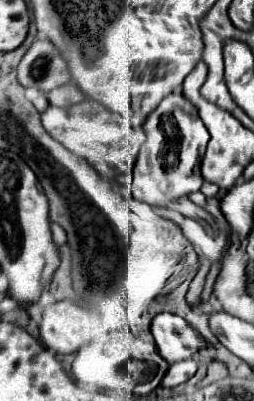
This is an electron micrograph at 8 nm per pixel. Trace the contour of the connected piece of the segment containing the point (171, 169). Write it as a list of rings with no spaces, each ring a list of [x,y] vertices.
[[[170,93],[170,97],[164,97],[162,101],[164,107],[160,107],[158,103],[158,107],[144,121],[146,143],[138,153],[132,185],[134,199],[146,201],[156,207],[168,207],[174,199],[184,197],[192,191],[200,191],[204,181],[200,163],[210,139],[208,129],[198,115],[198,109],[188,99],[184,99],[180,93]]]

